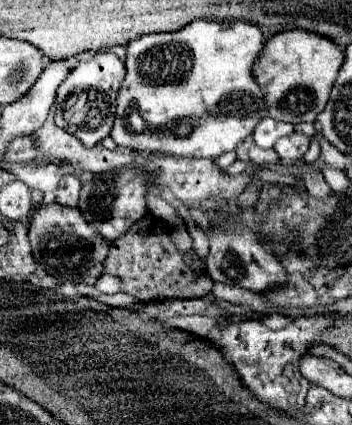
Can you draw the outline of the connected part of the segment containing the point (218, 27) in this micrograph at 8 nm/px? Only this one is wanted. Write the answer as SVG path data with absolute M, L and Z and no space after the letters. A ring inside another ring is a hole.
M195 20L177 32L147 34L143 38L129 42L127 44L127 58L125 58L127 76L119 88L119 94L117 94L117 112L115 112L115 124L111 130L111 138L115 140L117 146L129 148L129 150L139 152L139 154L163 154L163 156L177 156L177 158L211 158L211 160L215 160L221 154L235 150L249 134L253 134L255 126L263 118L267 118L267 102L265 102L265 96L261 92L261 86L257 84L257 80L253 76L253 64L261 56L263 46L265 46L265 36L253 24L247 24L247 22L209 22L209 20ZM135 112L139 112L139 116L143 118L143 124L145 124L143 132L131 132L131 128L129 128L131 114L135 114Z

